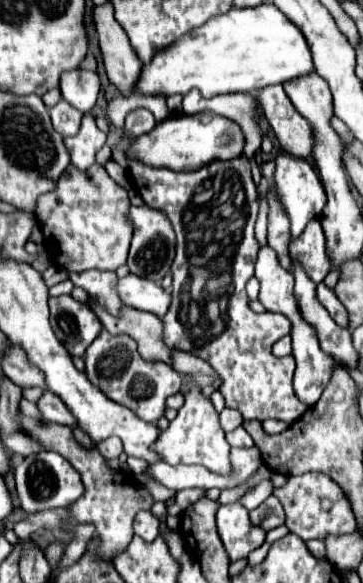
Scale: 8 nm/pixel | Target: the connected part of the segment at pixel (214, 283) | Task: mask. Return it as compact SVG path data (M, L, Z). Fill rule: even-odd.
M129 134L119 140L119 144L113 148L113 160L127 168L143 202L167 214L177 234L177 256L171 266L173 302L169 306L169 312L161 316L163 342L169 348L187 350L191 354L197 354L199 358L205 358L211 364L211 368L223 378L219 392L223 394L225 406L239 410L243 420L264 422L267 418L277 418L287 424L293 424L305 412L291 384L295 372L295 358L275 358L271 354L271 346L291 332L291 322L287 316L279 312L255 314L249 308L249 298L245 292L245 284L253 276L253 264L259 252L259 244L253 236L259 204L257 190L251 178L251 162L245 156L239 156L227 162L211 162L193 172L175 172L169 168L147 166L131 158L131 140L133 136Z

